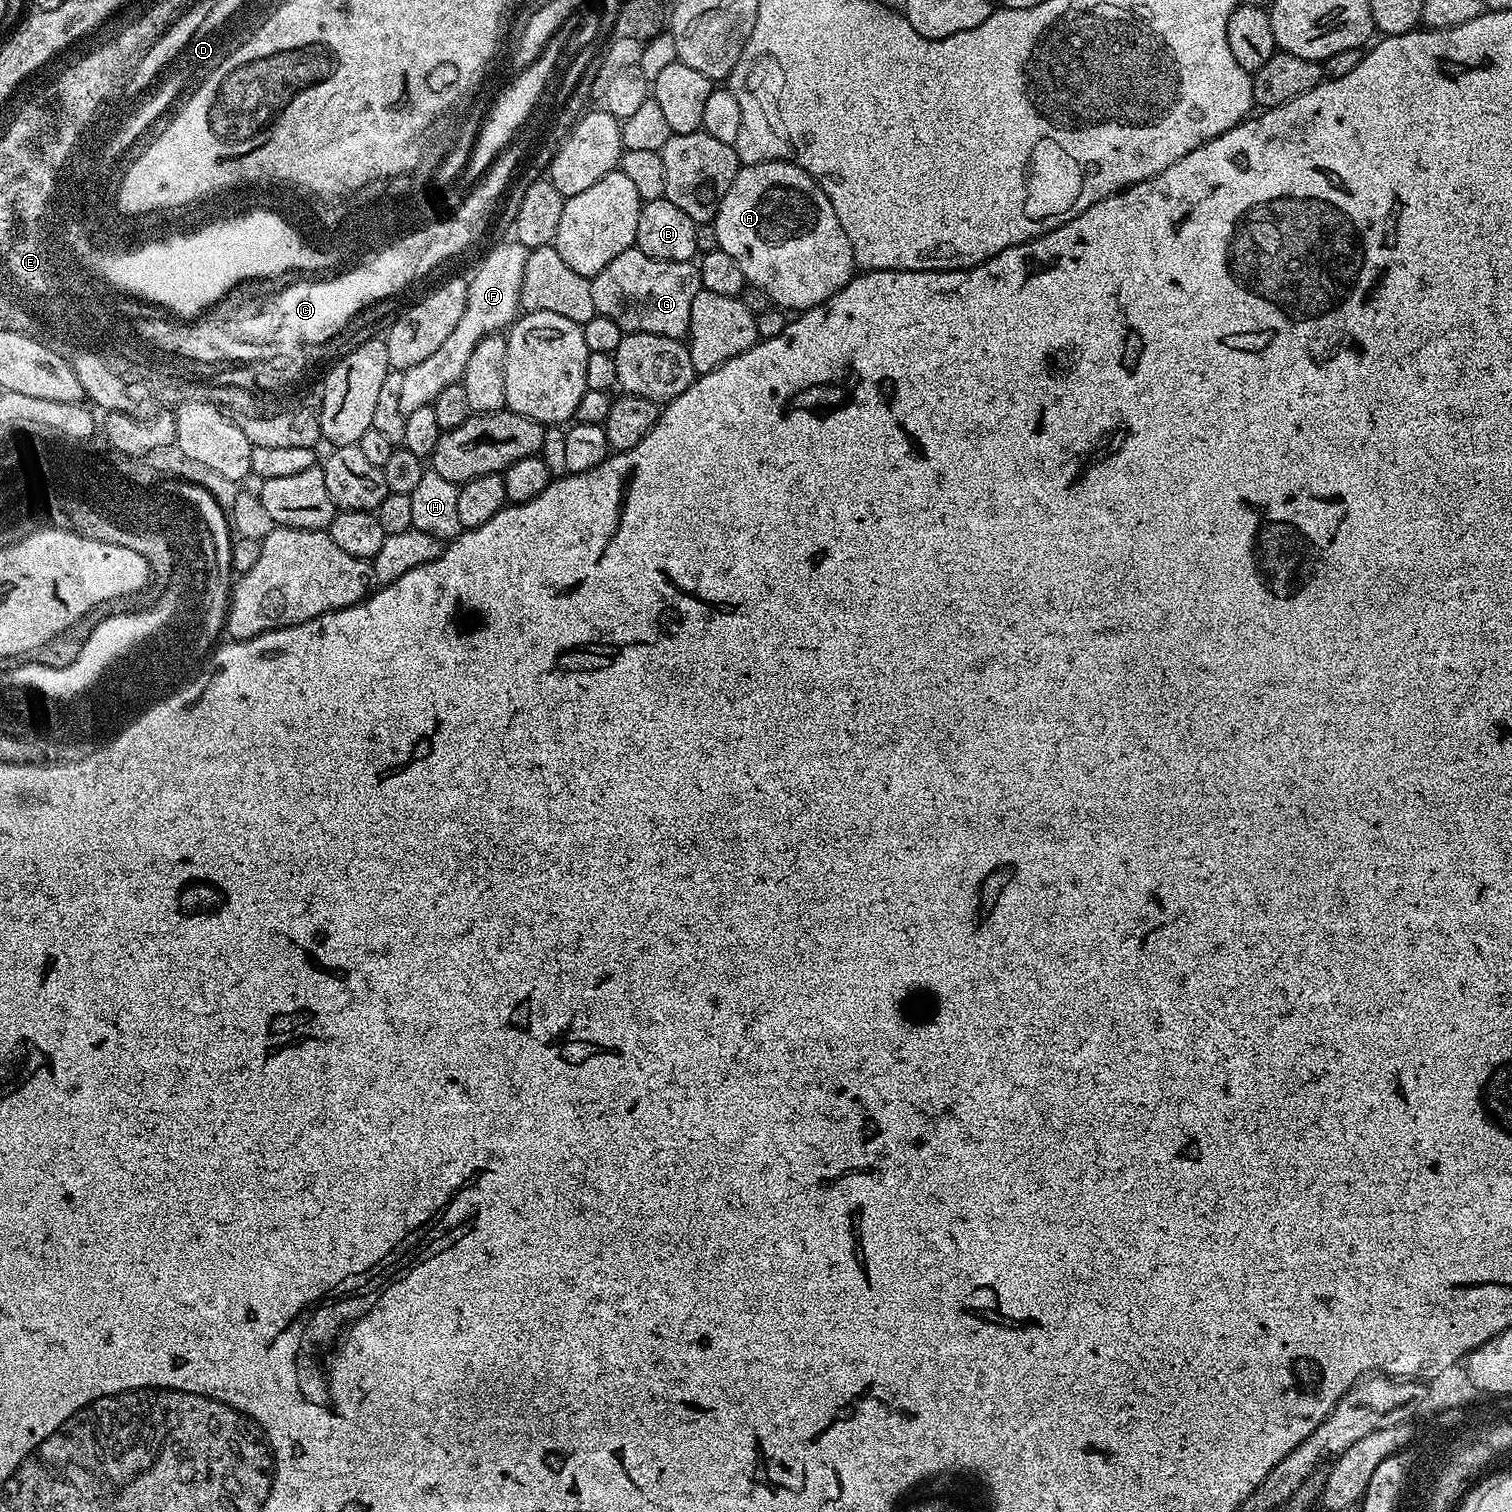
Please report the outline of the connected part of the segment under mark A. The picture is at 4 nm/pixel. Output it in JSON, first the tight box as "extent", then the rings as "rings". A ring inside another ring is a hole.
{"extent":[714,160,856,310],"rings":[[[788,160],[741,166],[714,221],[719,248],[738,266],[753,288],[766,290],[773,305],[803,310],[826,304],[852,281],[856,259],[830,206],[830,198],[806,170]]]}

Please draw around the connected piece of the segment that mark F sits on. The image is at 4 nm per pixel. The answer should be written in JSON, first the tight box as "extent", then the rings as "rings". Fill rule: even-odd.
{"extent":[400,242,529,413],"rings":[[[509,242],[500,244],[480,264],[476,277],[468,280],[468,297],[466,310],[462,310],[462,319],[454,331],[430,354],[430,358],[418,362],[418,366],[410,366],[404,371],[402,378],[402,395],[400,404],[404,413],[418,410],[418,406],[431,404],[442,394],[442,390],[451,384],[461,383],[464,379],[466,362],[470,362],[470,354],[482,342],[482,338],[507,329],[517,319],[521,311],[520,291],[522,290],[522,274],[526,266],[529,249],[521,244]]]}

